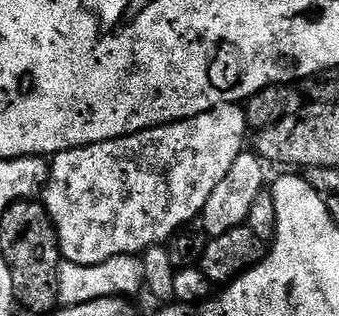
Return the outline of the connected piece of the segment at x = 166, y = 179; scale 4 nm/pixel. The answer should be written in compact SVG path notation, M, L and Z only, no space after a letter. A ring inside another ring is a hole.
M223 103L205 115L53 156L49 164L50 177L40 199L54 223L63 260L76 265L100 265L112 257L138 255L149 247L165 244L170 236L201 216L204 205L208 205L208 197L212 197L212 189L224 181L228 169L232 169L232 161L243 154L246 133L245 110Z

